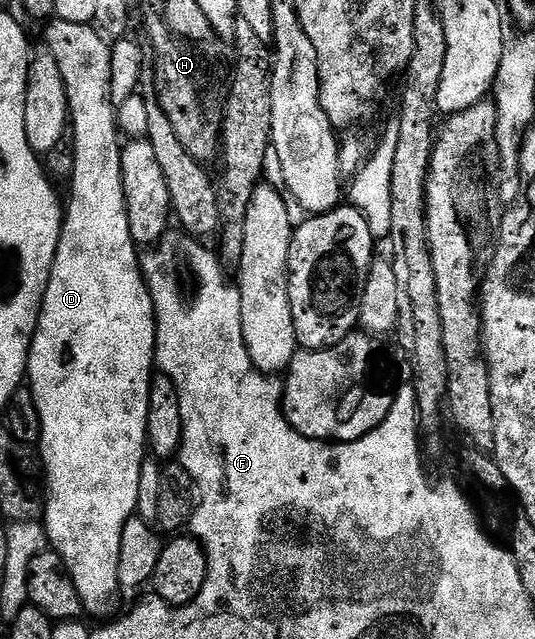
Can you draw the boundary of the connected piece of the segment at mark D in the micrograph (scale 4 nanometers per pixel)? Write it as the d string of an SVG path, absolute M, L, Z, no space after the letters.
M54 18L45 31L44 46L55 57L55 65L59 65L59 73L63 73L63 85L67 89L68 122L71 124L73 148L75 149L75 169L71 173L73 179L73 196L63 211L61 236L55 253L55 261L51 265L51 277L47 281L47 293L43 297L43 305L39 313L39 321L35 329L33 344L29 350L29 370L27 372L27 386L35 397L35 409L39 409L41 418L41 442L39 444L39 463L43 468L45 481L45 526L48 546L56 551L69 570L71 581L75 585L75 593L79 593L84 614L94 615L97 621L105 621L117 607L123 595L123 588L119 585L119 544L123 542L123 525L134 518L139 497L139 473L143 461L147 458L147 409L149 408L149 394L155 374L155 352L157 350L157 322L155 309L151 301L151 293L145 284L145 277L141 273L139 248L134 243L129 232L127 221L127 203L123 193L123 169L121 168L121 148L117 113L115 104L109 94L111 89L111 47L106 36L97 30L96 26L87 23L68 23Z

